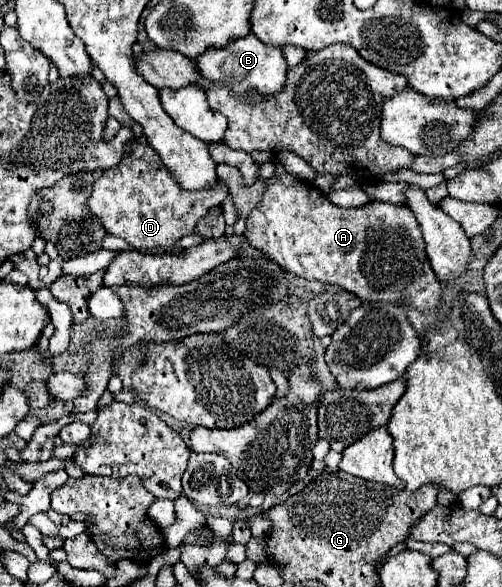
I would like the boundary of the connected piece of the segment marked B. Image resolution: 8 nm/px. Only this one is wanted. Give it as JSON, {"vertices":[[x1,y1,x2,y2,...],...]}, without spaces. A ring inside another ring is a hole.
{"vertices":[[255,34,237,38,231,46,225,46,221,50,209,48,195,60,195,68,205,84,219,82,227,86,239,100,243,100,249,92,257,92,259,96,273,96,281,92,287,72,287,64,283,60,281,50,277,50,275,46,265,46,261,40,255,38]]}

